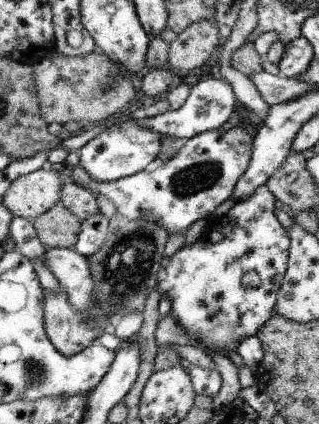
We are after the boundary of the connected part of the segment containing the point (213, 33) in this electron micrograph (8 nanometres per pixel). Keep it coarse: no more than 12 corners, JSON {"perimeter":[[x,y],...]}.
{"perimeter":[[213,20],[191,23],[169,43],[170,66],[199,69],[215,49]]}

